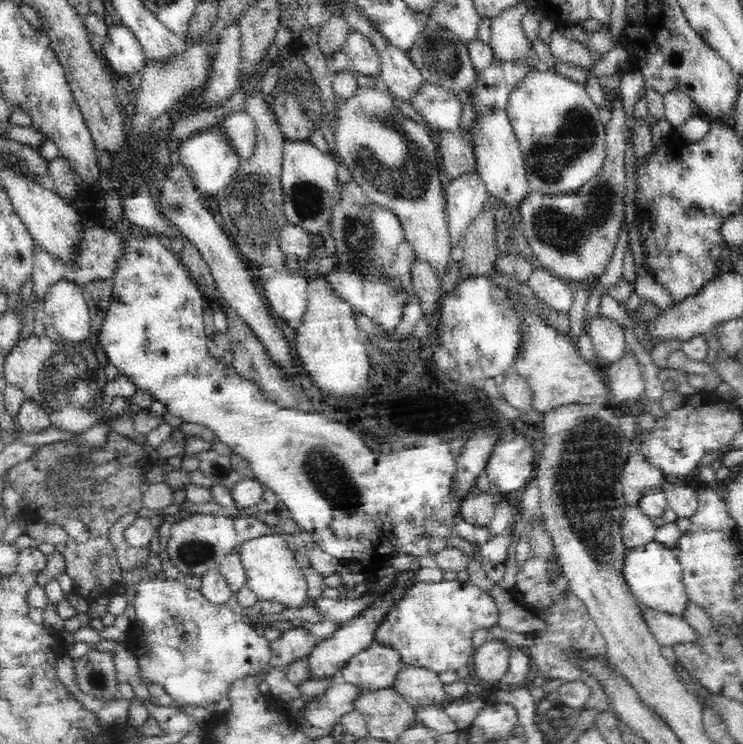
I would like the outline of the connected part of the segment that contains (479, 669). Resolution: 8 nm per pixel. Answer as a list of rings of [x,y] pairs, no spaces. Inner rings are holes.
[[[491,638],[474,651],[475,674],[496,688],[509,666],[511,647],[504,641]]]

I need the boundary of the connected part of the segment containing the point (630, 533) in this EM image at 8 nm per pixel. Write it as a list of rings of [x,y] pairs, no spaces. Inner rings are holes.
[[[626,505],[621,522],[621,533],[624,544],[628,549],[646,546],[655,540],[657,527],[652,525],[650,518],[639,507]]]

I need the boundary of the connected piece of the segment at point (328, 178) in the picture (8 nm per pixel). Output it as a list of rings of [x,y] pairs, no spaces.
[[[285,140],[281,165],[282,195],[285,218],[311,236],[319,236],[331,220],[334,204],[340,198],[338,192],[338,166],[328,154],[318,150],[311,142]]]

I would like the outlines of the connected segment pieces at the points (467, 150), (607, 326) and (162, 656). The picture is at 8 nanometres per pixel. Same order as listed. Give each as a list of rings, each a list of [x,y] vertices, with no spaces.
[[[439,131],[440,142],[436,145],[439,151],[441,172],[450,180],[462,176],[464,170],[477,166],[473,146],[466,142],[457,131]]]
[[[599,316],[592,318],[587,328],[596,361],[614,363],[626,353],[623,326]]]
[[[148,574],[145,578],[140,580],[140,584],[134,586],[136,596],[134,596],[134,600],[131,602],[131,605],[134,608],[134,620],[132,626],[129,628],[130,640],[125,640],[124,645],[127,646],[127,644],[130,644],[129,652],[134,652],[134,656],[137,656],[142,680],[145,680],[147,683],[157,682],[158,684],[161,684],[176,705],[189,705],[190,707],[204,707],[209,709],[213,704],[226,698],[228,695],[228,686],[230,686],[234,680],[240,680],[240,678],[258,674],[258,672],[268,664],[271,652],[269,645],[271,642],[266,640],[264,636],[260,636],[255,630],[255,624],[247,621],[244,615],[238,616],[238,614],[234,614],[234,612],[232,612],[230,608],[226,608],[225,605],[217,606],[211,604],[199,590],[190,590],[190,588],[186,588],[186,584],[184,584],[182,580],[180,580],[180,582],[178,582],[178,580],[166,581],[165,579],[160,578],[160,576],[162,576],[162,574],[159,576],[158,574],[156,574],[156,576]]]

